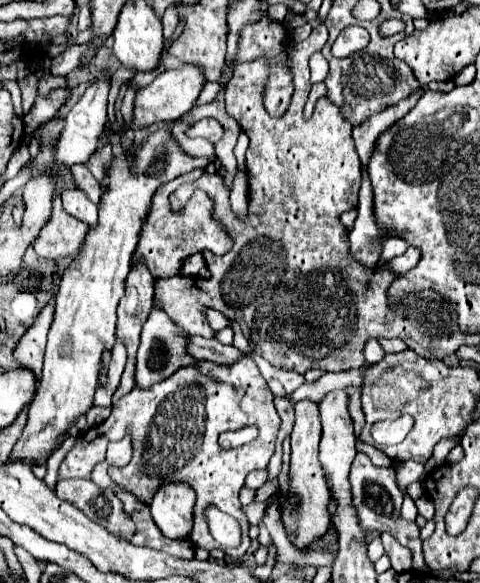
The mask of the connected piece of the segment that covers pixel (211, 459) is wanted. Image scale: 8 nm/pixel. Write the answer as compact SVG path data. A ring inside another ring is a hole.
M242 357L232 365L196 361L196 365L180 367L172 377L160 381L152 389L134 387L126 397L122 397L104 423L88 429L78 439L76 447L62 461L58 477L90 479L94 465L106 459L108 443L130 435L134 449L132 461L122 469L110 467L110 477L144 503L152 501L152 493L156 493L162 481L188 483L198 495L193 513L192 543L206 551L222 549L226 555L240 559L250 547L250 537L248 519L240 511L238 493L250 471L268 467L268 461L274 455L278 431L280 415L274 409L272 393L250 357ZM244 425L256 425L260 431L258 439L238 449L224 451L218 445L218 435ZM206 505L216 505L220 511L238 519L242 527L242 543L238 547L228 549L214 541L202 517Z

